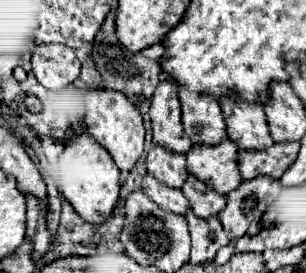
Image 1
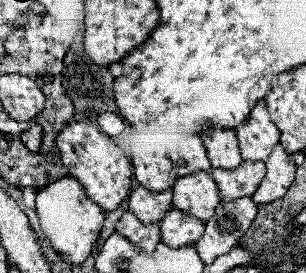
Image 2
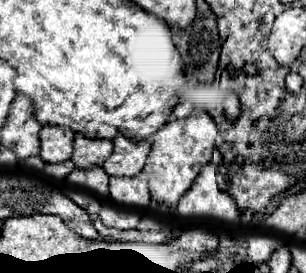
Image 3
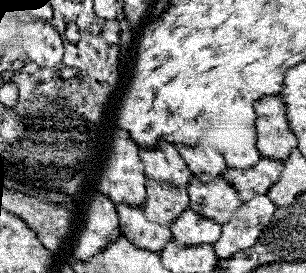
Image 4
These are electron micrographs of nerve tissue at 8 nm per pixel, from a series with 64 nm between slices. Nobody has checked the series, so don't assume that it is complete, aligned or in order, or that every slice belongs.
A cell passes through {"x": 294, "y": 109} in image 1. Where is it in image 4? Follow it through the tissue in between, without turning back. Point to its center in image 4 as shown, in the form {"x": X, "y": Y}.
{"x": 277, "y": 140}

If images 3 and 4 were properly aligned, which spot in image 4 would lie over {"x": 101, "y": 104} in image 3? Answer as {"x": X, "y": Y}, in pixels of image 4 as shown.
{"x": 178, "y": 91}

